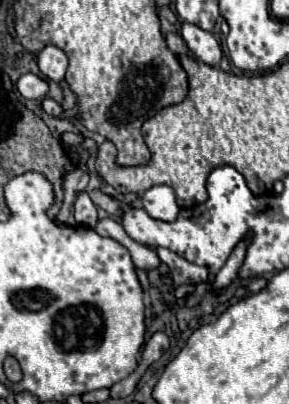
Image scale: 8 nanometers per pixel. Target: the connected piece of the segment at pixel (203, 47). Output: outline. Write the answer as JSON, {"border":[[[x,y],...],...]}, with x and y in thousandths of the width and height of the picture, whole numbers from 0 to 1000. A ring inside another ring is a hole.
{"border":[[[637,57],[630,62],[630,92],[637,92],[651,121],[671,131],[671,141],[685,151],[734,161],[734,166],[761,161],[768,121],[761,121],[761,106],[747,101],[747,92],[727,77],[706,77],[678,62]]]}

